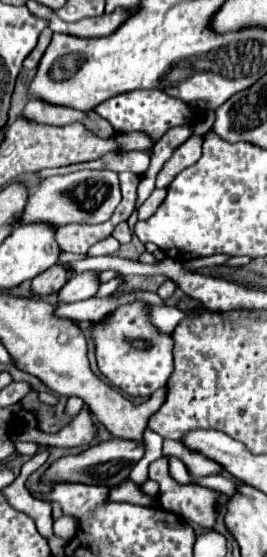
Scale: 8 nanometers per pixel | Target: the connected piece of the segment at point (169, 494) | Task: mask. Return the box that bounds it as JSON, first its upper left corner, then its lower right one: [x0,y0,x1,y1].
[148,457,220,527]

